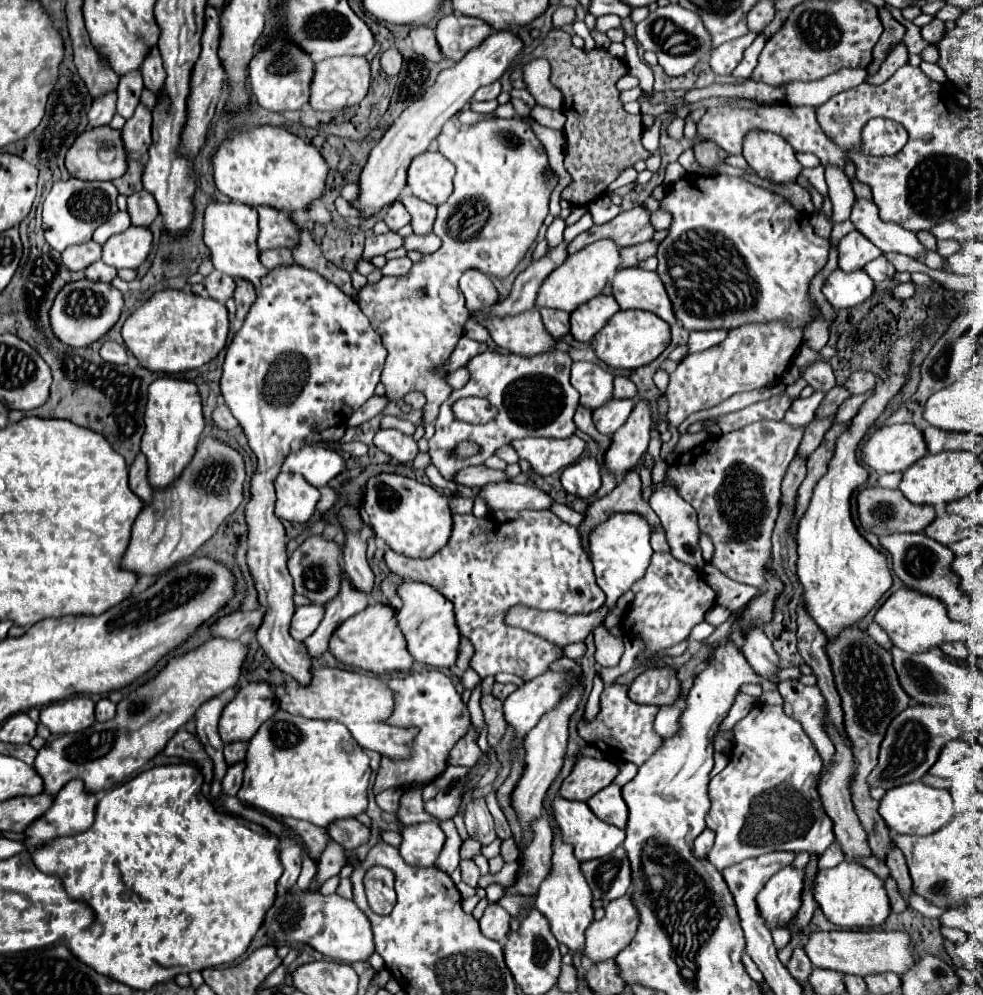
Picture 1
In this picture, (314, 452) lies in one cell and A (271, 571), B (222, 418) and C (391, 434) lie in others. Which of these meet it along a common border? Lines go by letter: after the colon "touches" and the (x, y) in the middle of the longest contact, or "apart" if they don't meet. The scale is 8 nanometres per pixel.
A: touches (285, 458)
B: apart
C: apart

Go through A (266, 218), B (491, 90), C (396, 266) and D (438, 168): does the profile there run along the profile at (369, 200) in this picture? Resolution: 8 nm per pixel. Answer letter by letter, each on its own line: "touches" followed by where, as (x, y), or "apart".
A: apart
B: touches (484, 85)
C: apart
D: touches (411, 162)

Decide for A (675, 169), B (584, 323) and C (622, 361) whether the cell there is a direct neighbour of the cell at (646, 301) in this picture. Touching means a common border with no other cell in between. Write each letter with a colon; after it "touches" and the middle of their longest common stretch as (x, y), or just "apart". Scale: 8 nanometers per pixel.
A: apart
B: touches (616, 301)
C: touches (648, 311)

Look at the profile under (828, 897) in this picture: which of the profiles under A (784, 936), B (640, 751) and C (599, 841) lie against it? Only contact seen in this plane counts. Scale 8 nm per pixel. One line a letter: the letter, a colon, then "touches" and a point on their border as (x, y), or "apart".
A: apart
B: apart
C: apart

